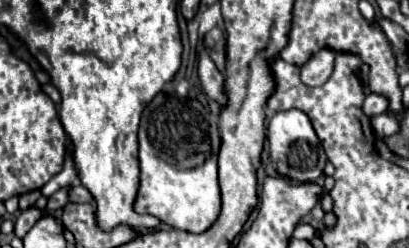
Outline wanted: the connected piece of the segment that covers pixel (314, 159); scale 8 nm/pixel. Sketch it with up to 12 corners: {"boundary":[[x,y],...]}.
{"boundary":[[277,111],[267,125],[271,165],[313,183],[327,155],[309,117]]}

